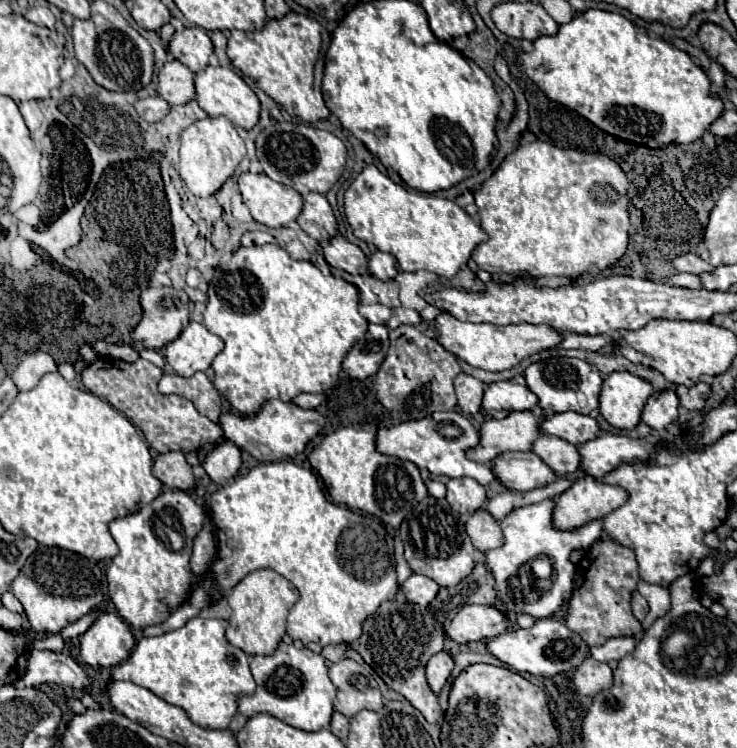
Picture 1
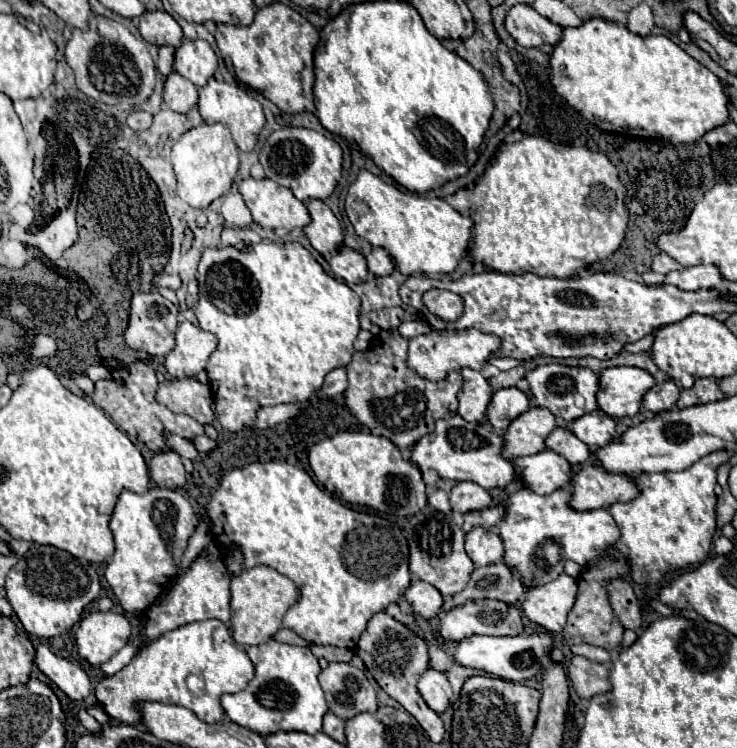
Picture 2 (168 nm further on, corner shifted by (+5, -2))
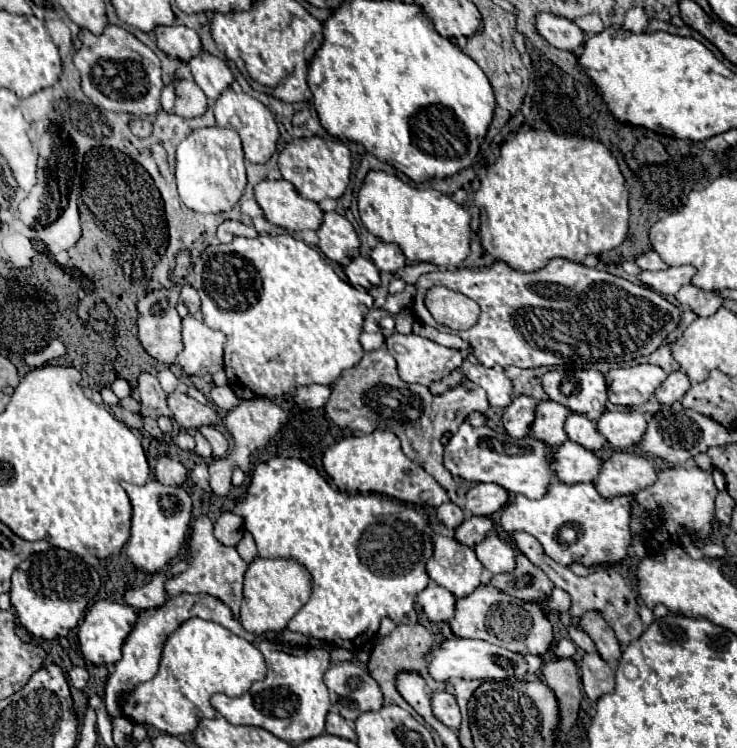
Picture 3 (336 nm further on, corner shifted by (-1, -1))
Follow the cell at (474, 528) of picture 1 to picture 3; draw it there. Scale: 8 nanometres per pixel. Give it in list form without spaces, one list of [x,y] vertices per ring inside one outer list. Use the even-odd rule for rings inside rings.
[[[487,535],[483,539],[483,543],[479,543],[475,547],[477,559],[483,563],[483,567],[487,571],[491,571],[493,575],[499,573],[511,573],[515,569],[515,549],[509,541],[503,541],[501,537]]]

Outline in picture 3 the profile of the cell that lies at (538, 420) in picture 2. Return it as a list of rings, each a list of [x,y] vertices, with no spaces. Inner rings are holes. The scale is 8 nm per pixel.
[[[551,399],[541,401],[537,405],[537,417],[533,421],[531,435],[535,435],[535,439],[543,439],[545,443],[551,443],[551,447],[559,447],[569,439],[563,429],[569,413],[571,411],[561,403],[555,403]]]

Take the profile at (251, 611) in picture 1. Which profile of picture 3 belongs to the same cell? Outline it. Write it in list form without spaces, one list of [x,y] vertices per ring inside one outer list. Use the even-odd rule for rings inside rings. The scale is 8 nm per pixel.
[[[255,557],[249,569],[245,571],[239,621],[247,631],[255,635],[265,631],[283,631],[289,619],[309,601],[309,597],[311,597],[311,573],[299,561],[289,557],[277,559]]]

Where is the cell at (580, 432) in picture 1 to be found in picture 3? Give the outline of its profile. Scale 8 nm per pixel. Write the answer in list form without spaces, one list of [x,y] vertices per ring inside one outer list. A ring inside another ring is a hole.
[[[635,409],[605,411],[597,421],[597,427],[613,447],[631,447],[641,441],[647,421],[645,415]]]

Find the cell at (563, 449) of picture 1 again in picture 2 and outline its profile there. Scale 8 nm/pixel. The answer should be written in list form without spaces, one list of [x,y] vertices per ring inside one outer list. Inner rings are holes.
[[[555,428],[547,440],[545,440],[547,450],[557,452],[559,456],[563,456],[571,466],[583,464],[591,452],[587,448],[587,444],[583,444],[579,438],[575,438],[571,432],[567,432],[565,428]]]

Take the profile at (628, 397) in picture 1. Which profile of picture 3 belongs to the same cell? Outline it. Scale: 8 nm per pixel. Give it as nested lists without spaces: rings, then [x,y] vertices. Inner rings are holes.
[[[657,365],[619,367],[607,373],[609,401],[623,407],[639,407],[651,399],[667,373]]]

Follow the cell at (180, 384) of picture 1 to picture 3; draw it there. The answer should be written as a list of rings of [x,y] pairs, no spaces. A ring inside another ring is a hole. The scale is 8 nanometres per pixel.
[[[171,393],[167,397],[169,409],[173,411],[173,419],[183,429],[199,429],[205,425],[217,425],[215,409],[187,397],[185,393]]]

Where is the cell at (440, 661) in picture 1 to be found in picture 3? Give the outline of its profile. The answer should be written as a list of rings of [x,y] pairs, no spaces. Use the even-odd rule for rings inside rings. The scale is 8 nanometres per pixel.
[[[437,691],[433,693],[433,699],[431,699],[431,707],[433,707],[433,713],[435,717],[447,725],[449,729],[457,731],[459,725],[461,725],[461,713],[459,713],[459,707],[457,707],[457,701],[451,693],[447,691]]]

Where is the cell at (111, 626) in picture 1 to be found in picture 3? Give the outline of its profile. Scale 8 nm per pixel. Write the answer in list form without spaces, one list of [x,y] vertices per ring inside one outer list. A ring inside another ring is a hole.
[[[107,599],[95,601],[89,607],[89,611],[83,619],[83,625],[77,631],[83,657],[95,665],[117,663],[121,659],[121,645],[127,639],[127,635],[131,633],[131,629],[135,627],[135,621],[137,621],[137,613],[133,607],[129,607],[125,603],[117,603],[117,601],[107,601]]]

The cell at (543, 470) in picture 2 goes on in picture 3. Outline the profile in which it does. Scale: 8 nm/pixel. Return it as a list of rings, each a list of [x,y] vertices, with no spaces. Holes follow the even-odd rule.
[[[567,441],[555,451],[555,475],[563,483],[593,483],[601,469],[601,459],[579,443]]]

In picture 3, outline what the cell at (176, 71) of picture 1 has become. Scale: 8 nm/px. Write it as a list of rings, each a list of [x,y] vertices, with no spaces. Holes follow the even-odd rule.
[[[175,81],[175,115],[201,117],[207,111],[207,97],[195,81]]]

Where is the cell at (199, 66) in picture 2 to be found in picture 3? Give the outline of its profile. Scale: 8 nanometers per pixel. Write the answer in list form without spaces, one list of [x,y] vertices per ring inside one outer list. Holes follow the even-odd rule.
[[[201,51],[197,57],[193,57],[189,61],[189,67],[191,67],[195,83],[213,101],[219,99],[221,93],[235,81],[235,77],[229,71],[229,67],[225,65],[225,61],[217,59],[215,55],[211,55],[207,51]]]

